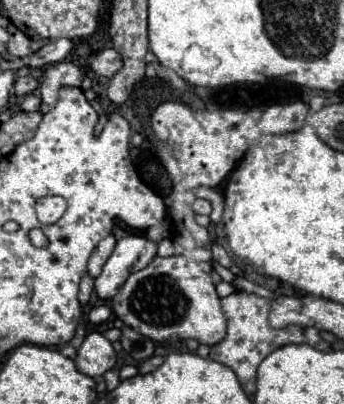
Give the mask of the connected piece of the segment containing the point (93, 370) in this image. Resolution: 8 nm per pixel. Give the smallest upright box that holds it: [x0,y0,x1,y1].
[75,333,115,377]

